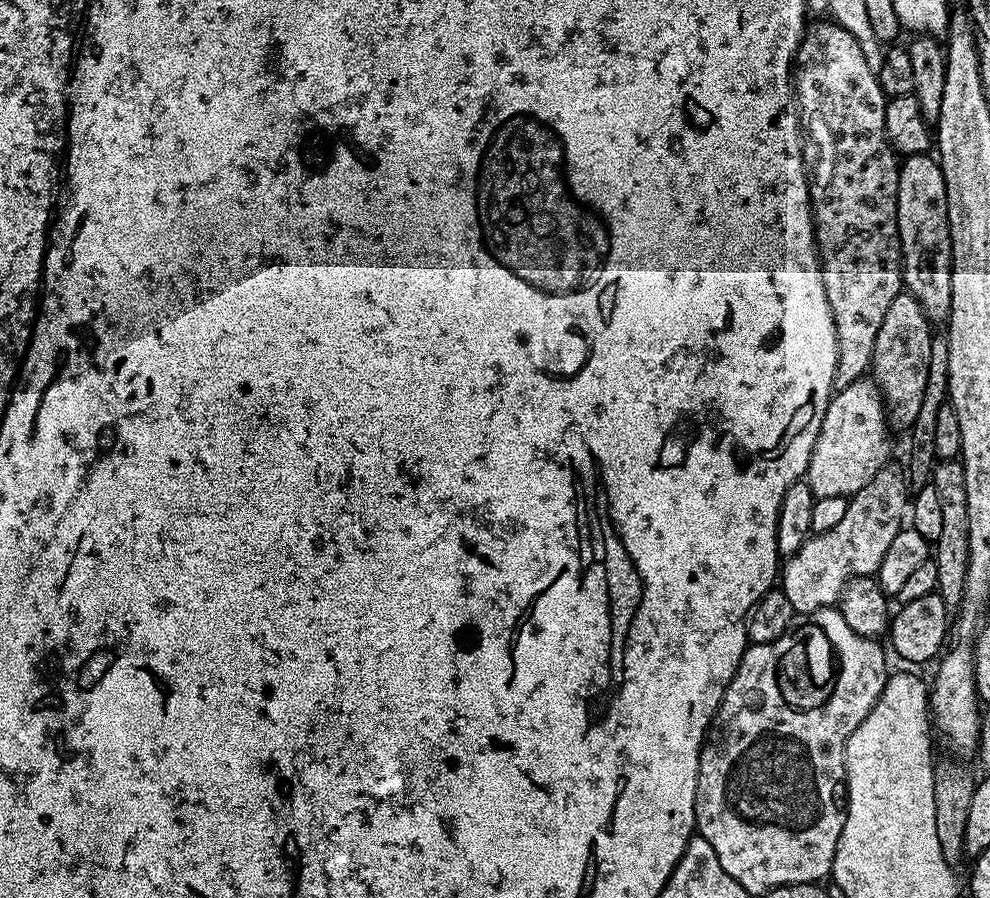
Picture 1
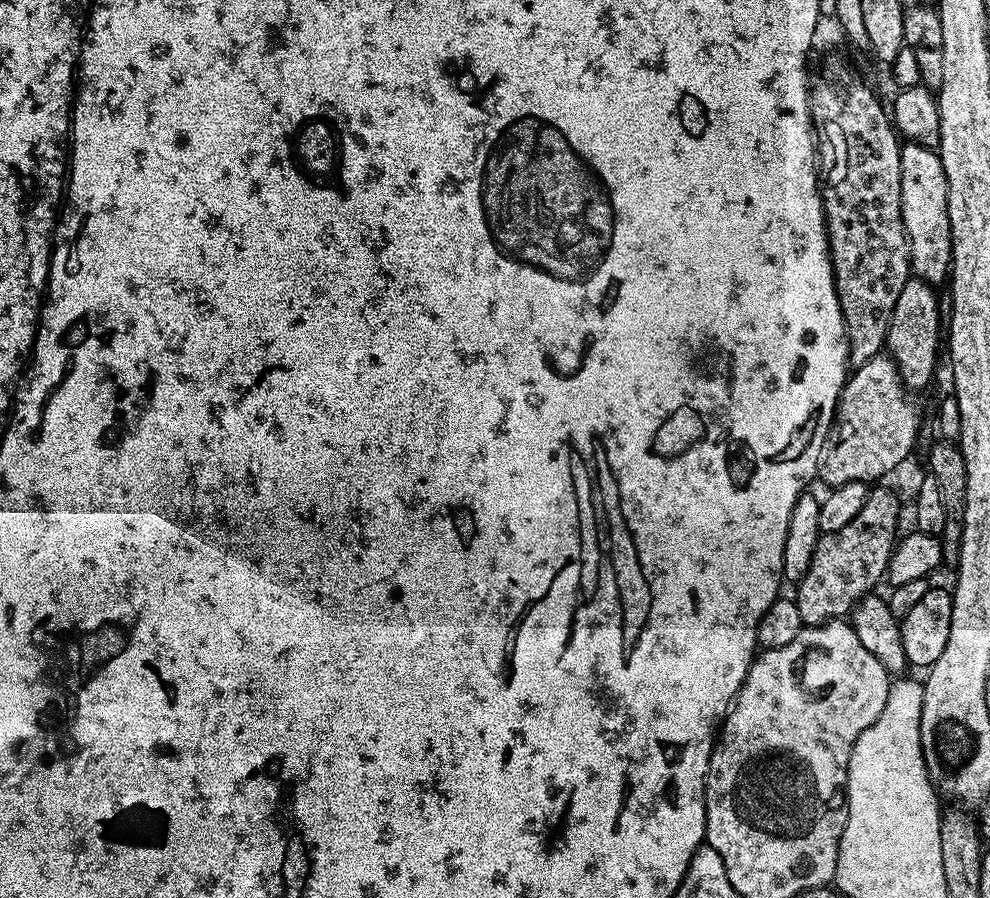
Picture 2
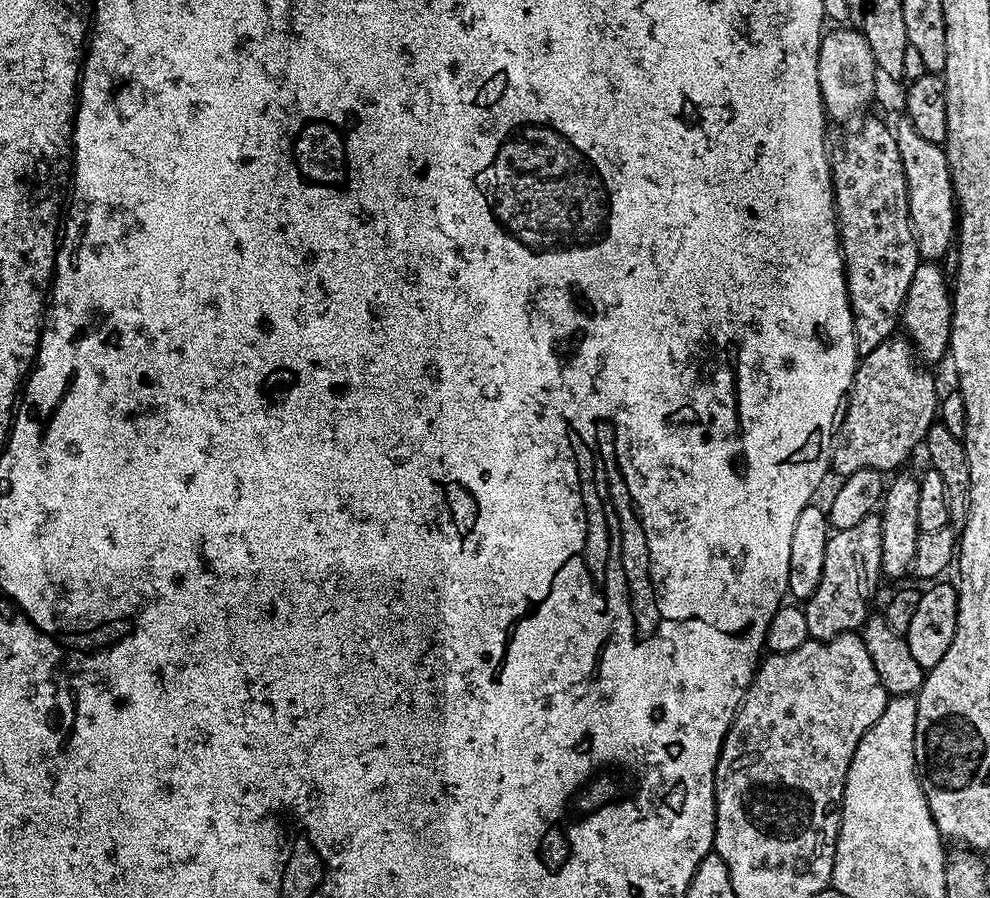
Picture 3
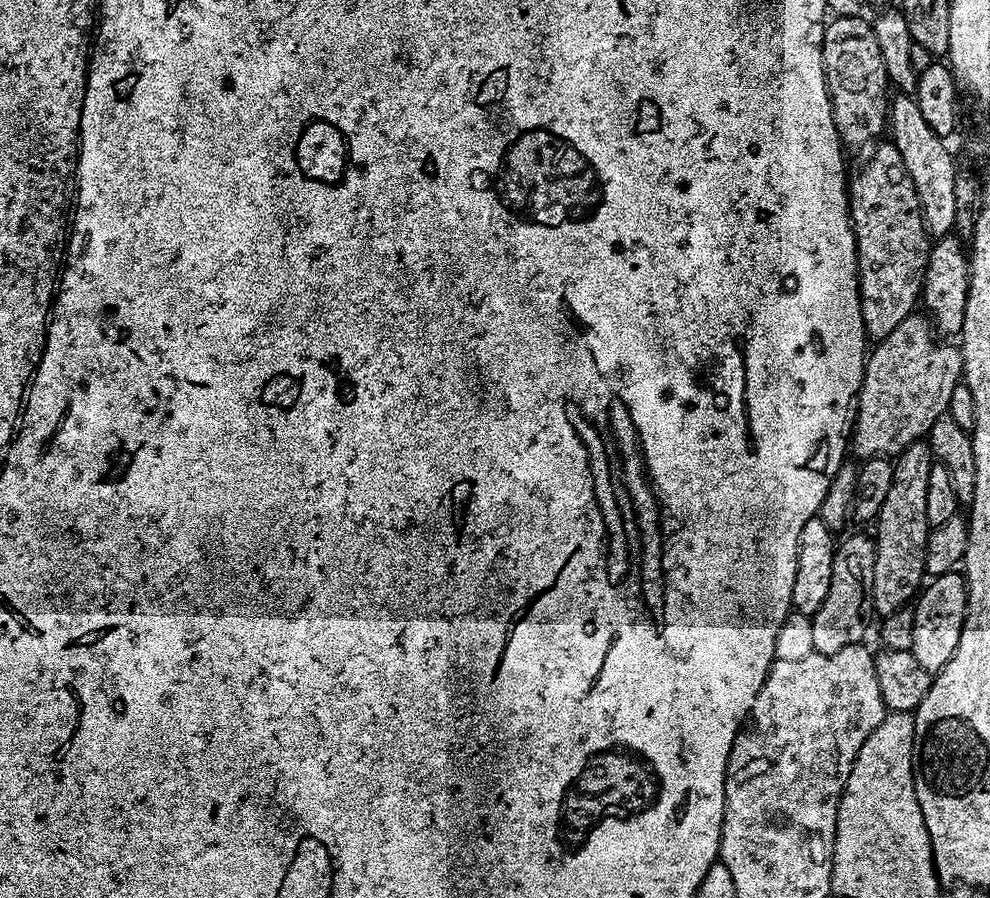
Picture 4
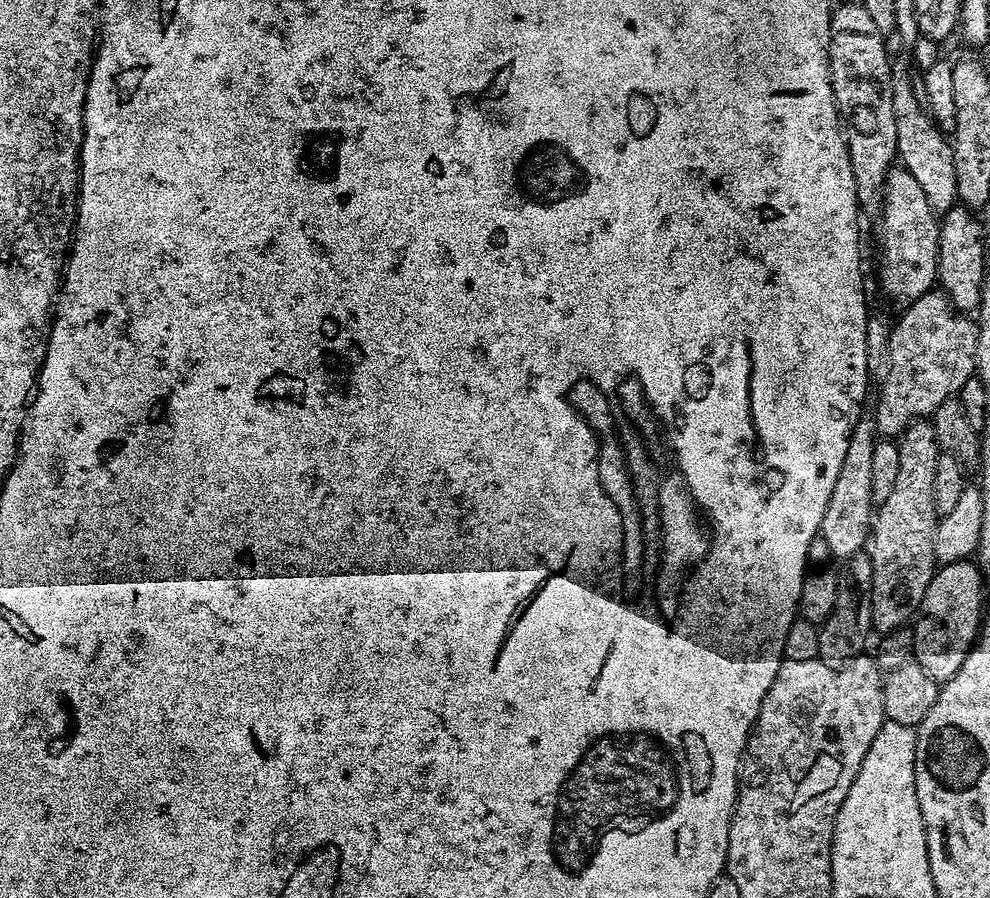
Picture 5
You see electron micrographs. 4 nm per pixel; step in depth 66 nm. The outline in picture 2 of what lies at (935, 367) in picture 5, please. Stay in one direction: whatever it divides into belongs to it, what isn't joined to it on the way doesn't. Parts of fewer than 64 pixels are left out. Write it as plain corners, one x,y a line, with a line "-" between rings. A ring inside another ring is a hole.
875,356
861,368
855,369
844,381
840,400
836,403
836,416
832,419
832,428
824,443
824,455
820,457
819,479
824,479
828,486
837,486
858,481
880,482
883,476
890,475
911,454
916,435
920,432
920,408
907,395
911,396
902,387
891,356

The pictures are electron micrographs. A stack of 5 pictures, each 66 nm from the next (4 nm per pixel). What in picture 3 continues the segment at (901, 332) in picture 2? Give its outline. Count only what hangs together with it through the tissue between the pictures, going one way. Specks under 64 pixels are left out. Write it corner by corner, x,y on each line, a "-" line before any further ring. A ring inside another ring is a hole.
922,262
910,278
910,290
906,290
902,328
905,328
919,363
933,366
940,359
947,357
952,343
952,288
950,280
944,277
941,265
936,262

